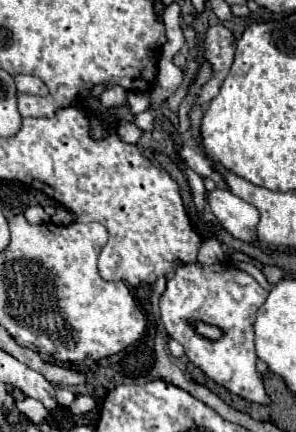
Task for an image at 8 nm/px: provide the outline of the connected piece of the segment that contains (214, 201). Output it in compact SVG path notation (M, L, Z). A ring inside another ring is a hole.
M221 189L209 193L209 205L215 217L225 227L225 231L229 231L235 239L241 239L245 243L257 243L257 225L259 225L257 207L239 199L231 191Z

